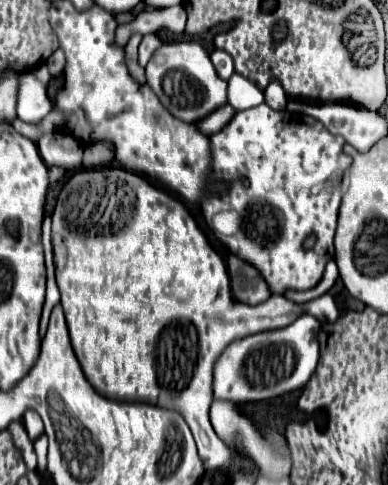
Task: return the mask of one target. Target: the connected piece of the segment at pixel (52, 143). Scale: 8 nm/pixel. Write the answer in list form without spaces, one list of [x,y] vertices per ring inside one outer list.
[[[44,135],[38,139],[38,151],[46,165],[60,165],[72,171],[82,167],[82,143],[78,143],[70,135]]]

